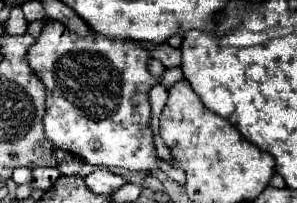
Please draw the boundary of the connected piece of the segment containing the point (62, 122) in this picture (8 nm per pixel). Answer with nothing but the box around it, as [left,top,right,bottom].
[28,20,160,172]

